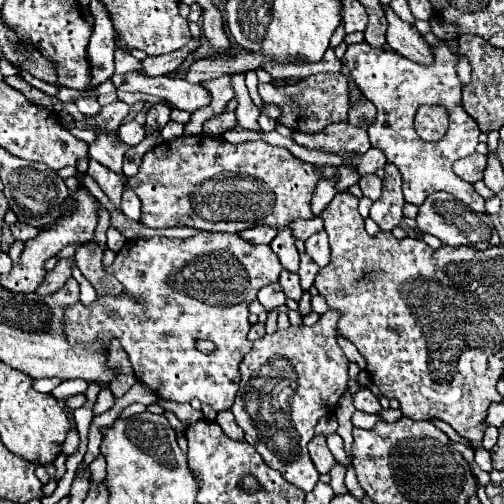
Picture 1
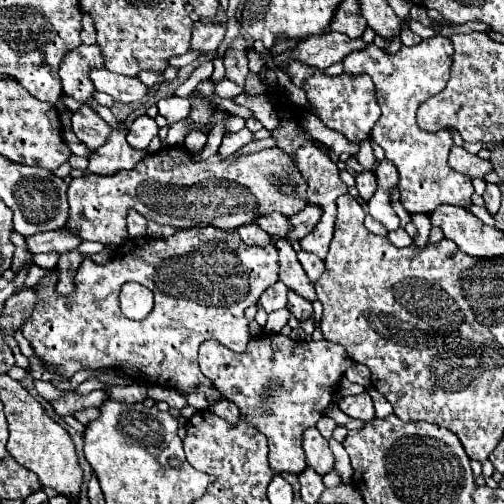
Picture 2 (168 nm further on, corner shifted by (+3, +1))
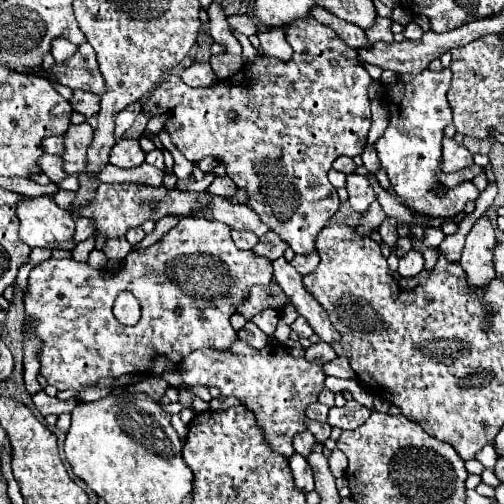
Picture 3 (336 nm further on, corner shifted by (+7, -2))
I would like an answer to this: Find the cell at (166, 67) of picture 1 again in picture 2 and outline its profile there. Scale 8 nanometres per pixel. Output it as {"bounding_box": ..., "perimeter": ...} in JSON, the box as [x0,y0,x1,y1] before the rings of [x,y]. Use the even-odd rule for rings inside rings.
{"bounding_box":[191,23,225,53],"perimeter":[[[195,23],[191,49],[199,49],[203,53],[215,53],[223,37],[225,27],[221,23]]]}

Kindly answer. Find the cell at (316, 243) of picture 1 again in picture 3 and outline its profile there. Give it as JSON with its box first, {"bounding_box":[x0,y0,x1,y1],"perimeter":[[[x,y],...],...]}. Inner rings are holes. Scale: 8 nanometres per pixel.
{"bounding_box":[143,18,373,254],"perimeter":[[[313,18],[309,20],[295,20],[293,24],[285,26],[285,34],[287,34],[287,42],[293,46],[293,56],[291,60],[283,62],[283,60],[277,60],[277,58],[267,58],[267,56],[257,56],[255,62],[243,66],[235,76],[227,78],[225,82],[217,82],[213,84],[211,88],[191,88],[187,86],[179,76],[167,76],[149,96],[149,100],[143,104],[143,110],[151,112],[151,116],[155,114],[161,114],[165,110],[171,110],[173,116],[163,124],[165,130],[169,130],[171,134],[171,140],[175,144],[175,148],[191,162],[199,162],[201,158],[205,156],[215,156],[219,160],[223,160],[227,164],[227,176],[239,186],[239,188],[247,188],[249,192],[249,202],[247,206],[251,206],[259,218],[269,224],[269,220],[273,220],[273,230],[293,248],[295,254],[313,254],[315,252],[315,240],[317,240],[317,234],[325,228],[325,224],[329,222],[329,218],[337,212],[339,208],[339,196],[337,196],[337,190],[331,186],[331,182],[327,180],[327,172],[331,170],[331,164],[333,160],[339,156],[339,154],[349,154],[349,156],[357,156],[361,154],[361,150],[365,148],[367,144],[367,132],[371,128],[371,98],[369,98],[369,84],[373,82],[373,78],[367,74],[367,70],[361,66],[359,58],[357,58],[357,52],[353,48],[349,48],[345,42],[341,42],[337,38],[337,34],[323,26],[323,24],[317,24]],[[229,110],[235,110],[235,118],[229,118],[227,112]]]}

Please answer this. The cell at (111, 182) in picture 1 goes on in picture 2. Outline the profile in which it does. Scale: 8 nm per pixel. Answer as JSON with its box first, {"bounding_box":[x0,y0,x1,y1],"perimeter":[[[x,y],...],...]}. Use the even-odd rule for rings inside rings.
{"bounding_box":[89,129,149,175],"perimeter":[[[111,129],[109,141],[89,155],[89,171],[95,175],[113,175],[119,169],[133,169],[149,151],[135,151],[125,141],[127,129]]]}

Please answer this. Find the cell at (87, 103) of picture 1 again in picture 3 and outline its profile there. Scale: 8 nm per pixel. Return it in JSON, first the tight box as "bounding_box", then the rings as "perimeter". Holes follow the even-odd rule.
{"bounding_box":[51,38,77,64],"perimeter":[[[65,38],[53,40],[51,54],[53,54],[53,58],[55,58],[57,64],[63,64],[63,62],[65,62],[67,58],[71,58],[75,52],[77,52],[77,46],[75,46],[75,44],[69,44],[69,40],[65,40]]]}

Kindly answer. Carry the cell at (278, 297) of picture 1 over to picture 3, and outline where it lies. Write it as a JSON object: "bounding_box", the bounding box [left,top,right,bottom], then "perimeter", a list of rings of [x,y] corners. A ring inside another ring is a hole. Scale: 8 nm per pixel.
{"bounding_box":[253,308,279,336],"perimeter":[[[265,308],[265,312],[259,312],[257,316],[253,316],[253,322],[267,334],[271,336],[275,332],[275,326],[279,322],[279,312],[273,312],[273,308]]]}

